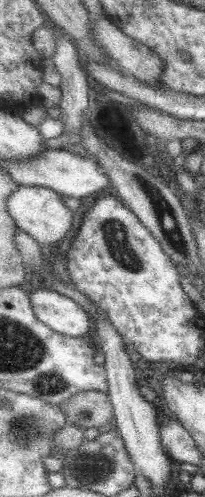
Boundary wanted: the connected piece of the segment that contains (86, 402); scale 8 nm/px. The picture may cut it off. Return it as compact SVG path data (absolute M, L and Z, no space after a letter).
M90 390L77 393L76 396L61 403L65 409L67 424L84 428L98 428L115 417L113 401L109 393Z

